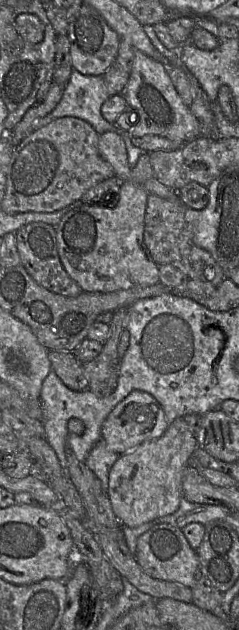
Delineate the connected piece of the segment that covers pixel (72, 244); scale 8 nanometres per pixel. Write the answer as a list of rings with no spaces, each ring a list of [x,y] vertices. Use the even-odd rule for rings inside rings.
[[[144,152],[132,168],[128,180],[121,182],[118,194],[111,196],[105,206],[84,204],[67,212],[55,226],[58,253],[67,274],[85,293],[110,293],[134,286],[150,286],[159,283],[159,265],[153,260],[144,242],[144,219],[149,193],[143,183],[154,177],[150,154]]]

